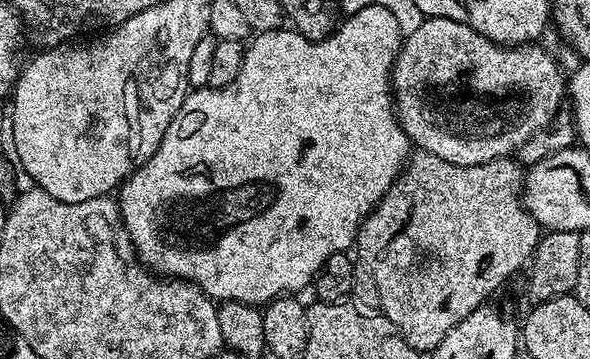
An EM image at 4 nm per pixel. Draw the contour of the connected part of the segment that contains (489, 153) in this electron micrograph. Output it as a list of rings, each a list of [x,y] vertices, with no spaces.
[[[430,16],[422,19],[421,25],[414,32],[408,33],[404,37],[401,53],[397,56],[397,61],[393,64],[393,98],[395,101],[395,111],[397,120],[401,123],[401,128],[406,136],[420,151],[435,154],[435,158],[443,158],[443,162],[455,162],[459,166],[475,166],[483,162],[497,160],[501,156],[512,157],[531,134],[541,132],[551,118],[563,107],[567,100],[567,76],[561,73],[561,68],[557,65],[557,60],[549,52],[541,49],[540,43],[519,44],[516,46],[506,46],[496,44],[494,40],[488,40],[483,34],[479,34],[470,24],[455,22],[451,18],[442,16]]]

